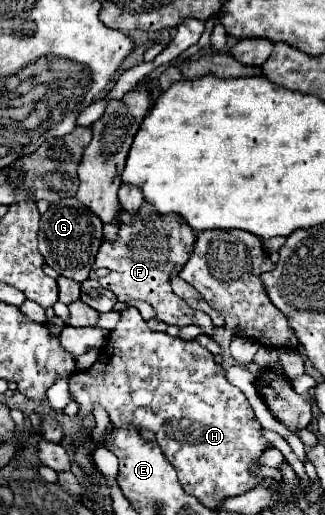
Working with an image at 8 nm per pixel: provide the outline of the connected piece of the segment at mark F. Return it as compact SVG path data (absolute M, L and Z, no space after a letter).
M144 202L136 216L128 216L126 212L120 214L118 238L112 244L102 242L92 268L110 270L110 274L106 278L98 278L98 282L104 288L112 290L120 302L144 300L154 308L158 320L162 320L166 324L176 324L180 328L188 326L188 324L198 324L198 326L202 326L204 334L212 336L214 324L212 324L210 316L184 304L182 298L178 298L170 288L170 280L180 272L184 262L188 262L190 252L194 248L194 240L196 240L196 234L184 222L184 218L180 218L176 214L160 216L154 212L154 208L150 204Z

